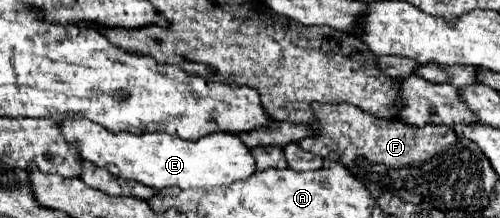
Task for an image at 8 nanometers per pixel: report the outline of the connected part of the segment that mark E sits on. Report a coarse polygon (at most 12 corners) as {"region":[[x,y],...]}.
{"region":[[60,124],[80,158],[150,188],[254,174],[238,136],[182,140]]}

